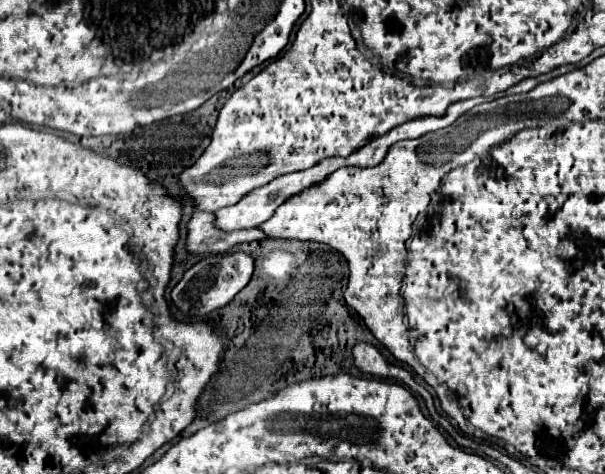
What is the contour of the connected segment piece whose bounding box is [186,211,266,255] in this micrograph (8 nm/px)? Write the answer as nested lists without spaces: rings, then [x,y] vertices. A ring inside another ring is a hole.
[[[208,211],[194,213],[194,217],[188,223],[188,241],[186,241],[186,249],[190,253],[216,255],[216,253],[226,253],[246,241],[266,239],[266,233],[258,227],[236,229],[230,233],[222,231],[220,227],[214,225],[214,219],[216,219],[214,213],[208,213]]]

